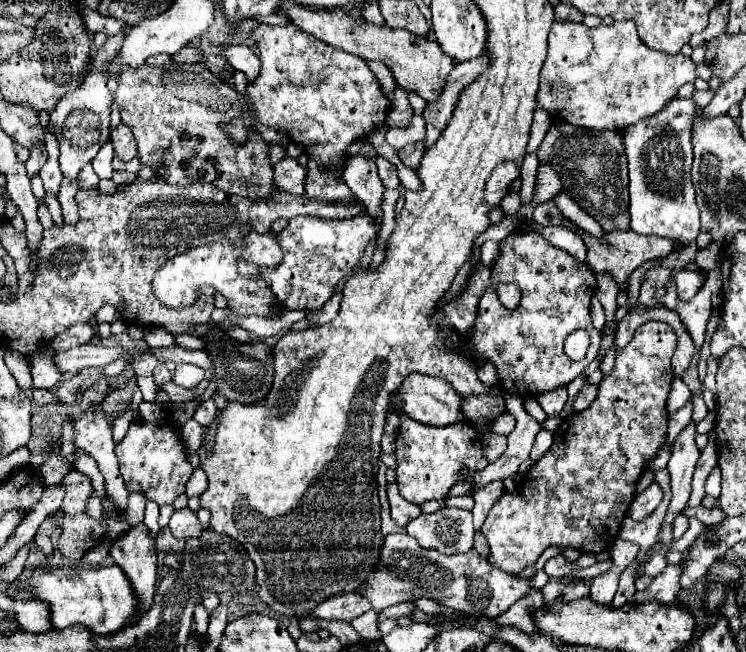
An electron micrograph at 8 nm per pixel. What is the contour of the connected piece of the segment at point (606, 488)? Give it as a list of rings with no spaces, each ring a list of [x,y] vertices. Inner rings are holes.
[[[646,322],[636,330],[632,342],[618,352],[610,376],[600,382],[596,400],[584,412],[574,412],[570,418],[562,420],[562,424],[554,432],[552,448],[526,472],[520,490],[516,494],[504,492],[490,508],[482,526],[482,534],[490,544],[488,562],[492,566],[516,576],[526,566],[532,566],[538,556],[554,544],[572,546],[586,554],[598,554],[614,544],[622,518],[634,498],[636,482],[666,438],[666,400],[670,382],[674,378],[670,368],[674,348],[676,334],[664,322]],[[620,436],[632,436],[632,450],[618,440]]]

